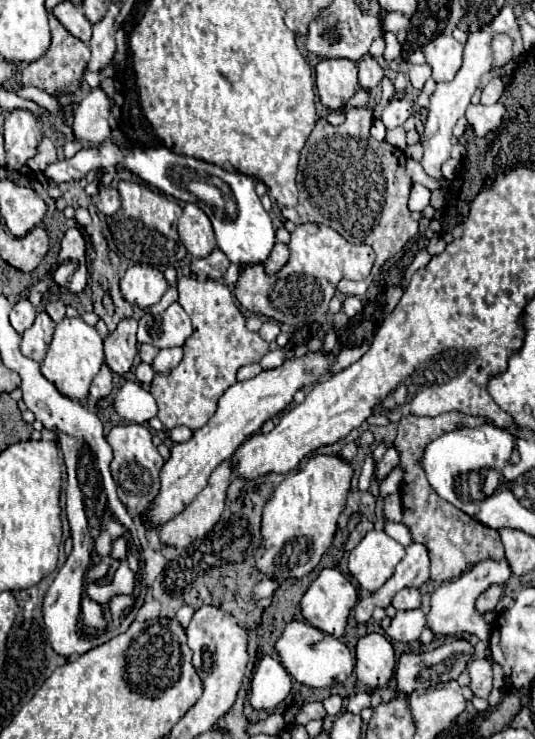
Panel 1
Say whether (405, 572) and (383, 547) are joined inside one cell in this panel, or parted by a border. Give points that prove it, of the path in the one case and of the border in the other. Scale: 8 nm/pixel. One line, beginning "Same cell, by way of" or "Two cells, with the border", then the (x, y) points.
Two cells, with the border (367, 594), (375, 593), (393, 576), (397, 564), (405, 557), (406, 547)

